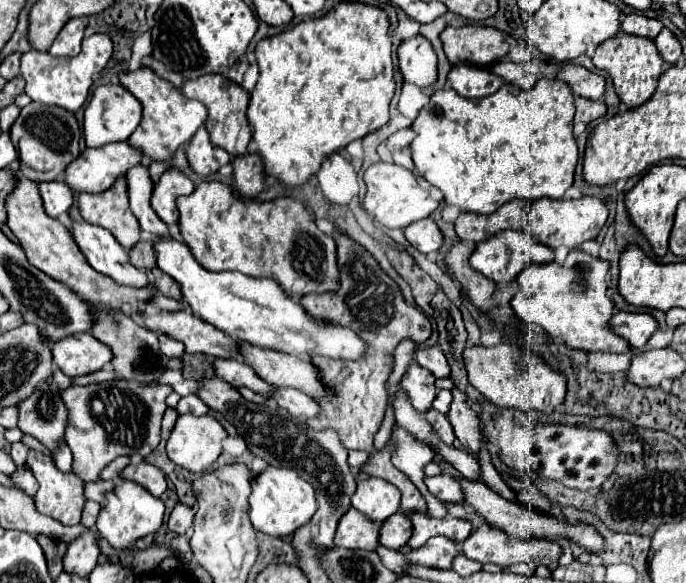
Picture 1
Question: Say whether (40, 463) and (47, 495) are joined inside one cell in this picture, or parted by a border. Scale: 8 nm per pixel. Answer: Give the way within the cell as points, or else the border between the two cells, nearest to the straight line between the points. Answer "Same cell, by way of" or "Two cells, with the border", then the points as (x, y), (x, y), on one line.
Same cell, by way of (47, 478)

